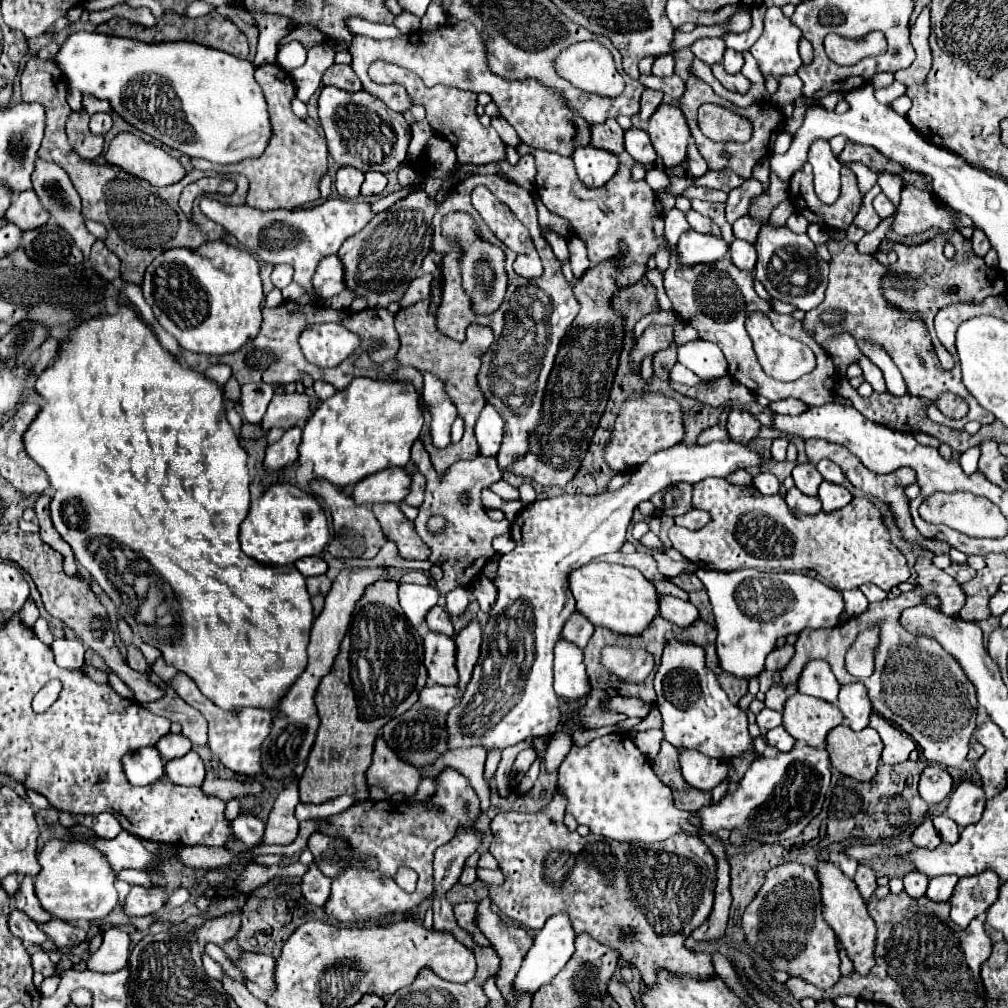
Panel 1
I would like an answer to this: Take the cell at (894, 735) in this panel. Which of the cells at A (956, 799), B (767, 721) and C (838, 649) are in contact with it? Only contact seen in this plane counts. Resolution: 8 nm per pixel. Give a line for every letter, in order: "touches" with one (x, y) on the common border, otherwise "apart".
A: apart
B: apart
C: touches (896, 727)

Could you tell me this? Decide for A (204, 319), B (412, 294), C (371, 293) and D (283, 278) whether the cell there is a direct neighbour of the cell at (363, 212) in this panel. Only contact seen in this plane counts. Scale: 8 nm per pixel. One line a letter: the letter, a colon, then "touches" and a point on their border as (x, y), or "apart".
A: touches (253, 256)
B: apart
C: touches (354, 233)
D: touches (290, 266)

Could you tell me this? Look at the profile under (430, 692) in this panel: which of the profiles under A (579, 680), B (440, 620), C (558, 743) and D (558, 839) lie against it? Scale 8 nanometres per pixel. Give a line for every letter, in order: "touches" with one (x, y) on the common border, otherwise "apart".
A: apart
B: apart
C: apart
D: apart

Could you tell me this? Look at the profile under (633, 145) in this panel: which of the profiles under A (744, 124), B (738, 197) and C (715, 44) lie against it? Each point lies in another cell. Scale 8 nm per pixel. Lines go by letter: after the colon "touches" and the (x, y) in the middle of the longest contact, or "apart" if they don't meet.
A: apart
B: apart
C: apart

